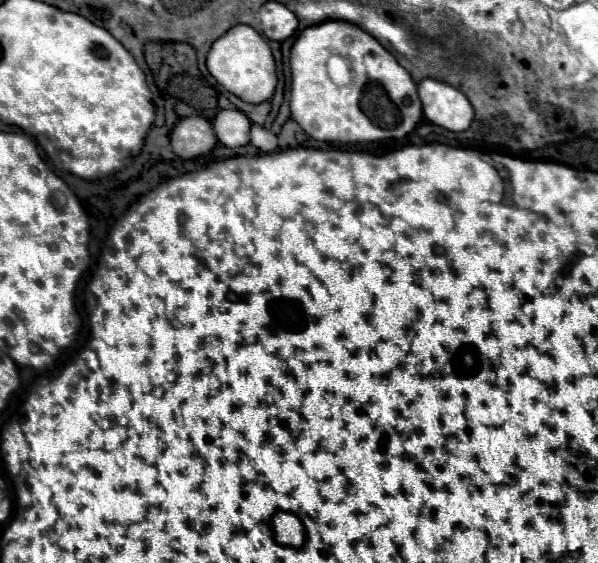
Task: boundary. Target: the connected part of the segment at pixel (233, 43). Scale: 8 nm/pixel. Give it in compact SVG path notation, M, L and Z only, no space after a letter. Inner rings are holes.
M237 24L227 30L219 40L213 42L207 54L207 68L211 76L231 94L239 96L243 102L259 104L273 96L277 74L275 74L275 60L271 54L269 44L247 24Z

